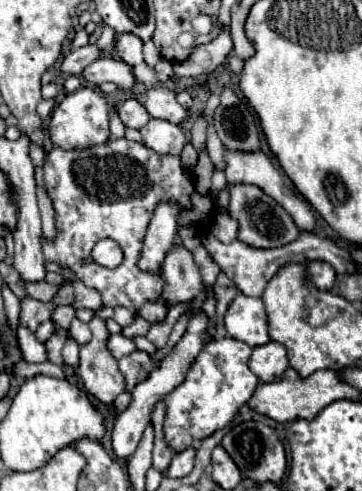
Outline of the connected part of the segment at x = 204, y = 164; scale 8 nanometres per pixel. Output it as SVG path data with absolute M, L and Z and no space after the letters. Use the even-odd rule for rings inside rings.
M206 151L198 155L198 165L194 167L194 187L200 195L206 195L210 191L210 175L214 171L214 165L210 163L210 157Z

